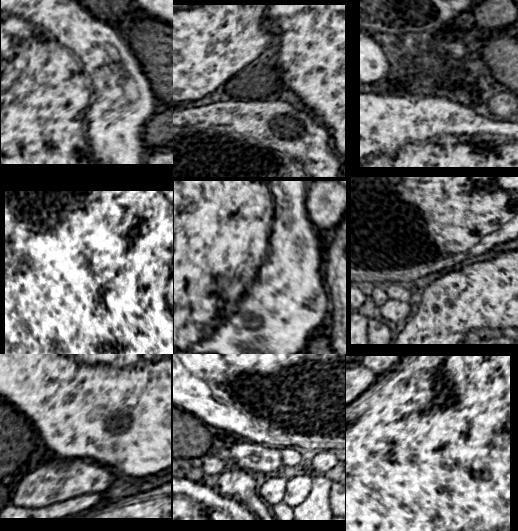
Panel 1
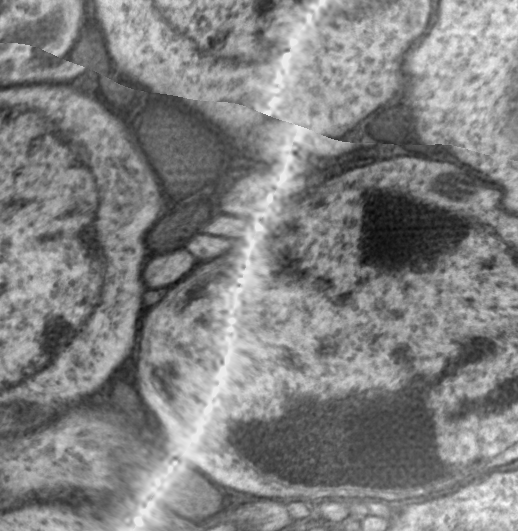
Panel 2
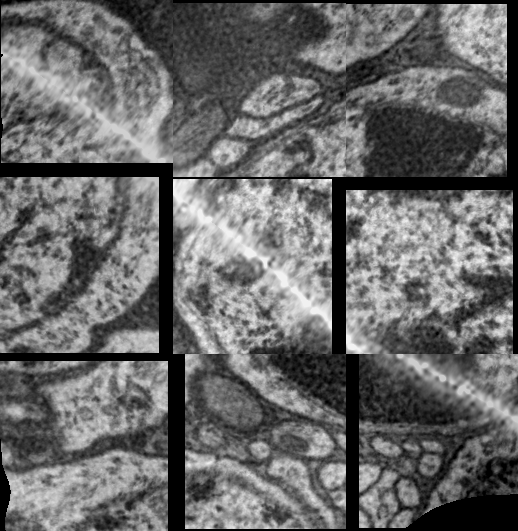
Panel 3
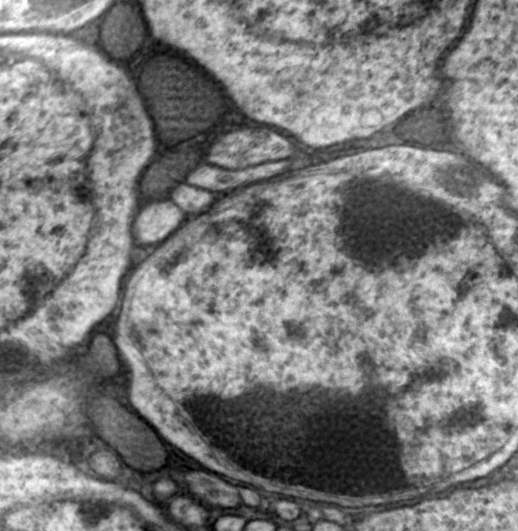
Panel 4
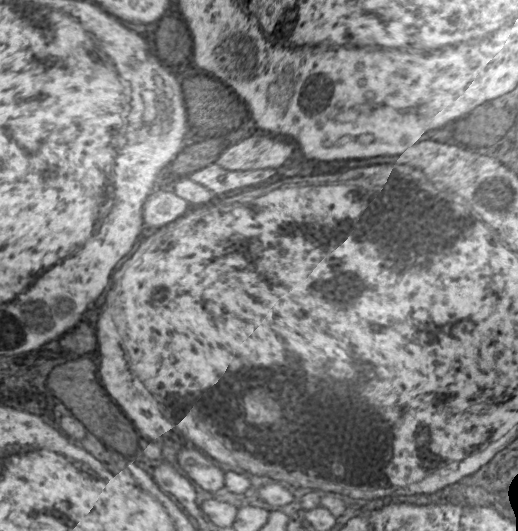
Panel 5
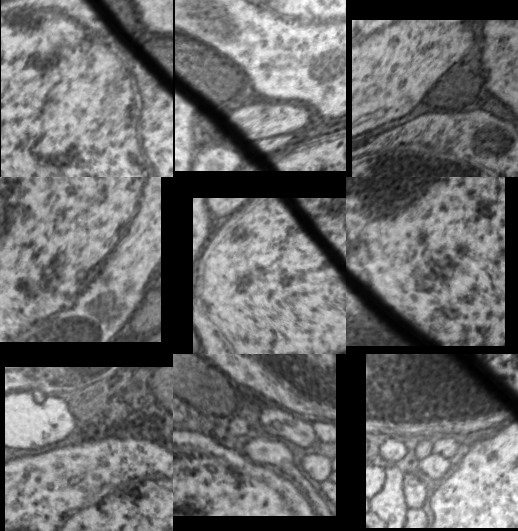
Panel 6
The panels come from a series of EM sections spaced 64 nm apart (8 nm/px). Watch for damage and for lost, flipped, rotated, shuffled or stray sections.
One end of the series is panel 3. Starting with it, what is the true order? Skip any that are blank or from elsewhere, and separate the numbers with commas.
3, 2, 4, 1, 6, 5

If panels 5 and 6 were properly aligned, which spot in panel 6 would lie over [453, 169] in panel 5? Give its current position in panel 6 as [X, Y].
[447, 131]

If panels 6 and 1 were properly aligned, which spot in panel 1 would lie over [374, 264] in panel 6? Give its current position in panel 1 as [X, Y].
[49, 281]

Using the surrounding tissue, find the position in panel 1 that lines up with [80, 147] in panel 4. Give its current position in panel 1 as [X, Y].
[72, 107]

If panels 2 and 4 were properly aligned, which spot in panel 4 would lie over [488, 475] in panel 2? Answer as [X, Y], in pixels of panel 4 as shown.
[450, 490]

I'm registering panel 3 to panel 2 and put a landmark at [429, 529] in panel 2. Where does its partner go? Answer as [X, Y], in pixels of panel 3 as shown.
[495, 461]

